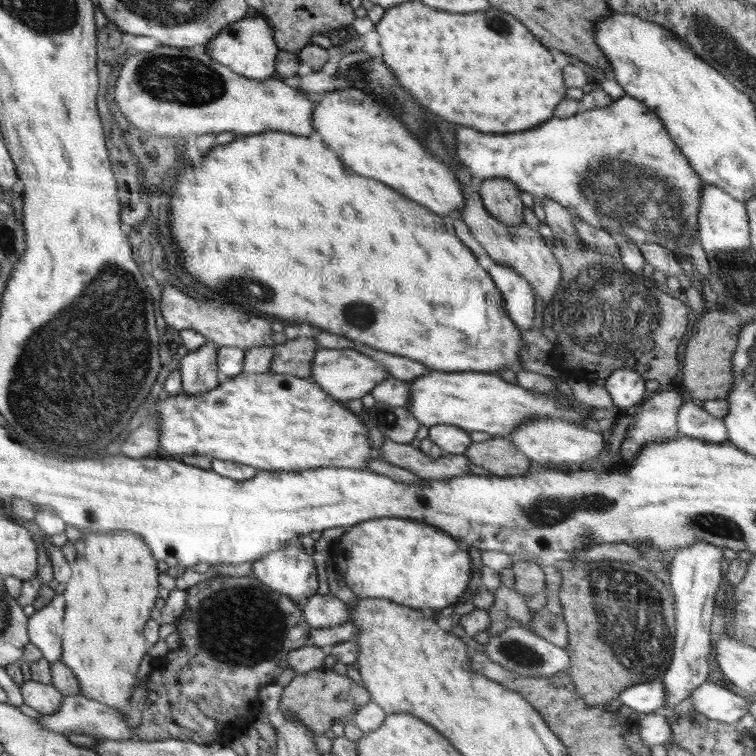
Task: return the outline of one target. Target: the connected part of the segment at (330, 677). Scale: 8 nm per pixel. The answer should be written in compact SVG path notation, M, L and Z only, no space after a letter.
M324 666L307 674L296 675L283 690L278 710L283 715L300 720L312 736L324 734L335 720L350 721L360 707L372 700L362 683L356 684L348 676L340 676Z

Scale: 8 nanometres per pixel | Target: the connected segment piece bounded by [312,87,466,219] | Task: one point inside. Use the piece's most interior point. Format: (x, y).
(373, 143)

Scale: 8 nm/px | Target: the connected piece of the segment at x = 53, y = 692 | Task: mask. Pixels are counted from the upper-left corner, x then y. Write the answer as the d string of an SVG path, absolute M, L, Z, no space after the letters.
M34 680L22 682L19 689L25 704L46 715L57 713L66 697L54 685Z

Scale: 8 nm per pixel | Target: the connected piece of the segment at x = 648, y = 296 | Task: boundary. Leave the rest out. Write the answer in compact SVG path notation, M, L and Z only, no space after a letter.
M554 234L553 238L553 255L561 266L562 282L552 298L552 327L557 341L547 362L574 382L594 383L600 378L605 380L616 368L634 368L646 381L676 383L680 371L676 350L690 328L686 303L660 291L653 277L628 272L619 257L591 251L580 238L568 234Z

